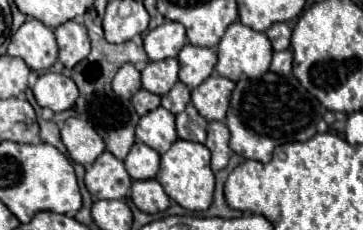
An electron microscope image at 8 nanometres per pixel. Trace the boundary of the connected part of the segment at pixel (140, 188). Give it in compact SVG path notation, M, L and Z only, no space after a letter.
M137 180L131 184L133 204L147 214L157 214L169 208L169 196L157 180Z

